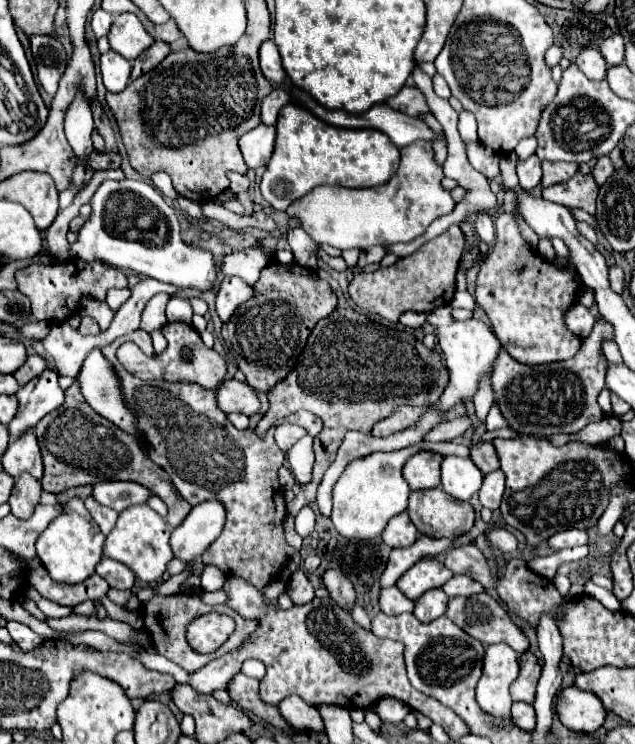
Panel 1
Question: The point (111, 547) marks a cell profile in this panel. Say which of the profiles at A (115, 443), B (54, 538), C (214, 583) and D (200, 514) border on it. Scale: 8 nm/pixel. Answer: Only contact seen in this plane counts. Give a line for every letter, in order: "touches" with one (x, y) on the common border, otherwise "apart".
A: touches (167, 524)
B: touches (103, 545)
C: apart
D: touches (169, 544)

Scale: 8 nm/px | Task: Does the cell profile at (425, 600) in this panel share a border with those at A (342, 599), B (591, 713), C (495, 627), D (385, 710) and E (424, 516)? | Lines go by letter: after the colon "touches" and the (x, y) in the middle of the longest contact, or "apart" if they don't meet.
A: apart
B: apart
C: touches (446, 607)
D: apart
E: apart

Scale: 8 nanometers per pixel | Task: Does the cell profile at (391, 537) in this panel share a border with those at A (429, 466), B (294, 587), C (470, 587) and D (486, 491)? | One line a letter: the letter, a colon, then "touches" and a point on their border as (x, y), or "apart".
A: apart
B: apart
C: apart
D: apart

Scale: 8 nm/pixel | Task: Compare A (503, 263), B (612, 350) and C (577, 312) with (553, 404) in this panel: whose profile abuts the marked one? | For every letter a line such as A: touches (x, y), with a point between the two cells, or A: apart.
A: touches (542, 363)
B: touches (601, 348)
C: touches (591, 331)

